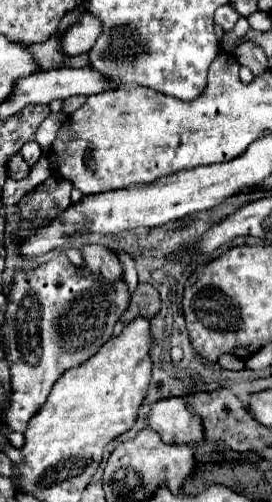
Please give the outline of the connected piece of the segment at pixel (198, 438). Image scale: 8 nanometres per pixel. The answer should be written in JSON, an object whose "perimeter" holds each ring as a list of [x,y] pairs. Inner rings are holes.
{"perimeter":[[[161,399],[151,407],[147,417],[151,429],[155,429],[165,443],[171,445],[187,445],[187,443],[203,443],[203,421],[199,413],[189,411],[187,401],[183,399]]]}

